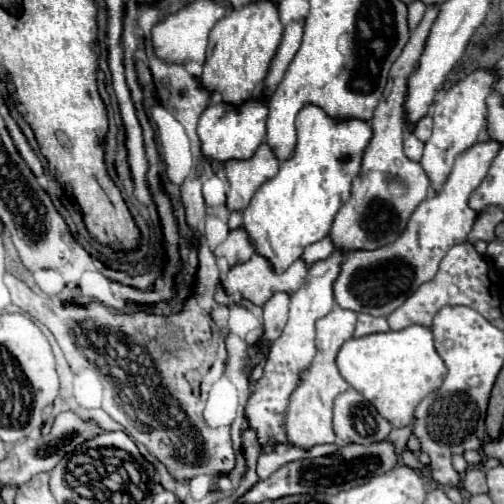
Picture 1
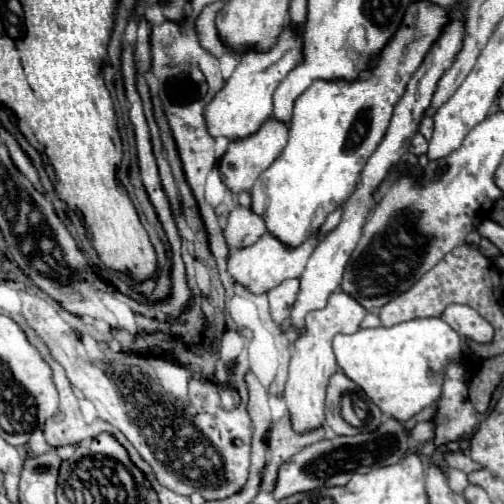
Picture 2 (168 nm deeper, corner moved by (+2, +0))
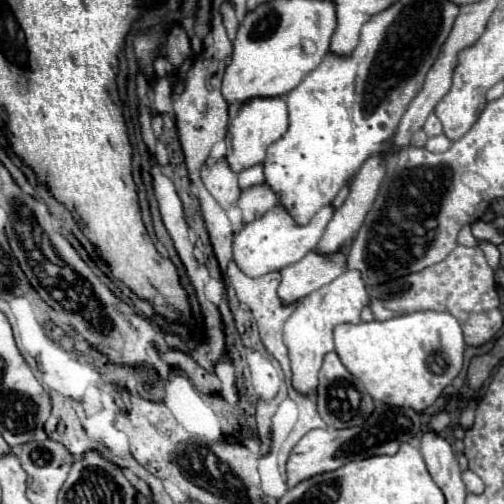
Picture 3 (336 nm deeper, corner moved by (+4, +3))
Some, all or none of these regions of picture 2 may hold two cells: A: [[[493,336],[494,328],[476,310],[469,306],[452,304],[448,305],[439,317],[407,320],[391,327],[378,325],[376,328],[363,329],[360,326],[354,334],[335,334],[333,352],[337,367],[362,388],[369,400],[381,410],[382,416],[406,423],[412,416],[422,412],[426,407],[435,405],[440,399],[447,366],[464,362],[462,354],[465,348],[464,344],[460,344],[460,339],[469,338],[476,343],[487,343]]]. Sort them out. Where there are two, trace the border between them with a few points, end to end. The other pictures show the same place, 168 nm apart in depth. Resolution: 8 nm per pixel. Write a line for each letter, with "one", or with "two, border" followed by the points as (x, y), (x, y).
A: two, border (438, 317), (450, 327), (460, 338)

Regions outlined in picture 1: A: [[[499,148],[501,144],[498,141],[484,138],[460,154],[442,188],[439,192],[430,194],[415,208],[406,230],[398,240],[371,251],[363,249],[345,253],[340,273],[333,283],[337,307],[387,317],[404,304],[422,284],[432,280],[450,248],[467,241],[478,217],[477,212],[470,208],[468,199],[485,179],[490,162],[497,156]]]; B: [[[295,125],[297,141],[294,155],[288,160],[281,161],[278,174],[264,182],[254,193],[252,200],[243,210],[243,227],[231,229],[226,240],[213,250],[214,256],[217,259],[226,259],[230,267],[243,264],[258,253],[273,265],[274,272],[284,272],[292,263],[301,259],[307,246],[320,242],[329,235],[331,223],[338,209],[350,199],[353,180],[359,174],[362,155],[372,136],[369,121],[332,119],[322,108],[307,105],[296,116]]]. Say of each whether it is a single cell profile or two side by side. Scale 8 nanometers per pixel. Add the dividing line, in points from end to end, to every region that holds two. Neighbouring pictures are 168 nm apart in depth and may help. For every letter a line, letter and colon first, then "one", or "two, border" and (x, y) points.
A: one
B: two, border (243, 226), (252, 242), (254, 253)

